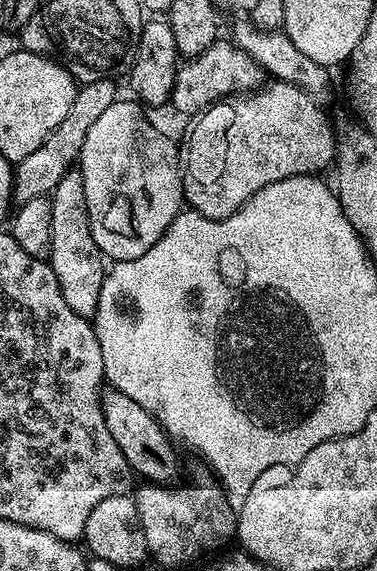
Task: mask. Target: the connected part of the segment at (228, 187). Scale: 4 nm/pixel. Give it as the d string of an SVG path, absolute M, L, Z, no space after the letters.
M269 80L259 91L253 92L245 101L236 101L233 105L229 103L217 103L209 105L203 113L195 118L196 121L192 125L192 130L188 133L188 146L182 149L182 172L184 175L184 200L187 208L194 213L200 213L204 217L209 217L215 221L226 219L230 215L234 215L237 211L249 201L258 191L262 191L262 187L266 187L270 183L278 183L282 179L290 179L291 177L307 177L309 175L323 174L323 169L333 164L336 160L336 151L338 146L338 133L334 128L334 121L328 118L328 113L319 105L317 98L313 94L299 89L296 85L291 85L285 81Z

